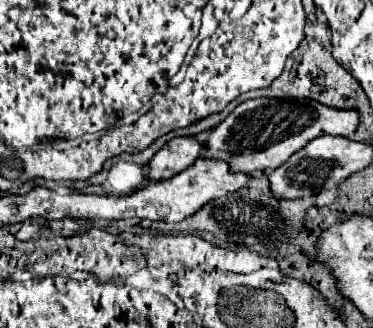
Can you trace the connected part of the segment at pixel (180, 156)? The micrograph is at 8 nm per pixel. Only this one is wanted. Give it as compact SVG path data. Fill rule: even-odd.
M196 135L170 139L150 161L150 179L170 179L172 175L188 169L206 149Z

